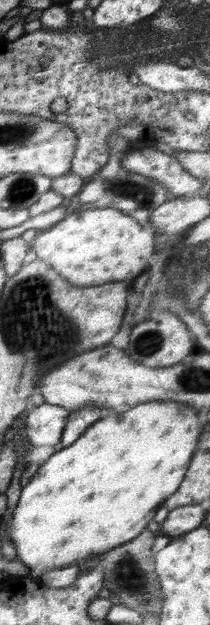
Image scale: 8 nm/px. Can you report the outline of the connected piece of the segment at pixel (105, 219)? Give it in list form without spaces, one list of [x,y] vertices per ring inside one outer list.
[[[88,209],[74,213],[32,240],[36,257],[50,263],[70,283],[102,285],[138,277],[154,253],[154,233],[136,223],[133,216],[117,209]]]

